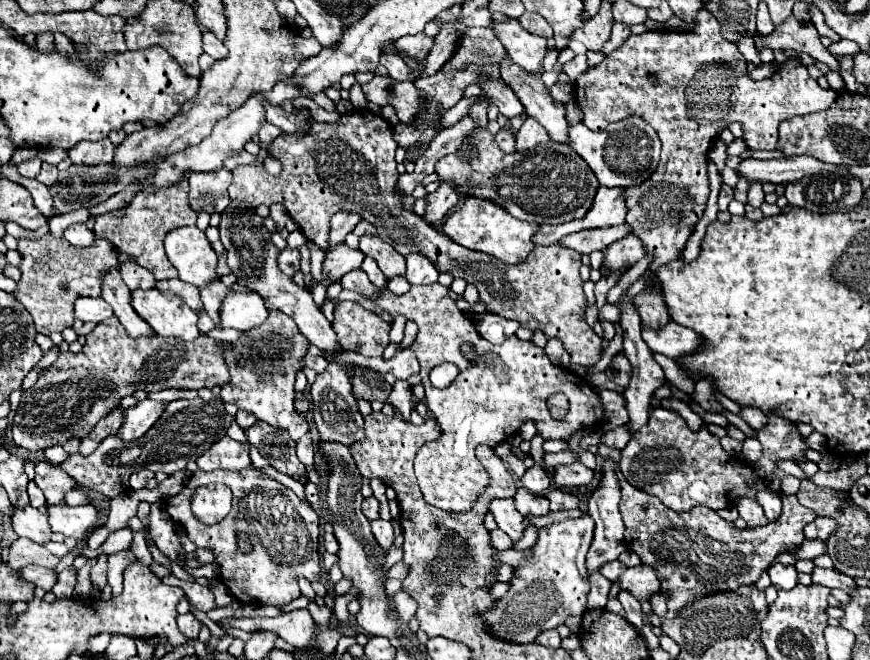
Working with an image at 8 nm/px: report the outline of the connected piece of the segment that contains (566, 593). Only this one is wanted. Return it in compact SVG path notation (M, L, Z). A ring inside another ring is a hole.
M579 517L579 519L567 519L565 523L553 523L539 531L537 543L533 545L533 559L529 563L523 563L515 567L515 579L511 579L511 591L503 595L495 609L485 613L485 621L491 627L491 631L509 641L523 641L531 643L541 631L555 629L557 625L565 623L571 615L583 615L587 611L587 593L589 593L589 579L585 571L585 555L589 551L591 539L593 539L593 521L591 517Z

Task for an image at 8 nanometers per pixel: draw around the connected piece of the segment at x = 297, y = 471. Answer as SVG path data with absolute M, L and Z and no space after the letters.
M257 421L245 433L249 443L259 449L259 453L263 455L263 459L269 461L271 467L275 467L277 471L289 477L307 479L307 467L297 459L295 441L289 437L287 431L281 431L263 421Z

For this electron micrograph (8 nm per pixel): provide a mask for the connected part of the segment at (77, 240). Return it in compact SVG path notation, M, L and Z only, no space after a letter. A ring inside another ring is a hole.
M75 223L65 229L65 239L75 247L89 247L95 243L95 233L85 223Z

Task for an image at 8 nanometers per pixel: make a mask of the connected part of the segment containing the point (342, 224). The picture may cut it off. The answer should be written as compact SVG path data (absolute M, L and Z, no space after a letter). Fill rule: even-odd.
M335 213L335 217L331 217L331 229L329 229L329 249L333 249L335 245L345 243L345 237L349 231L353 231L353 227L361 221L361 217L357 213Z

